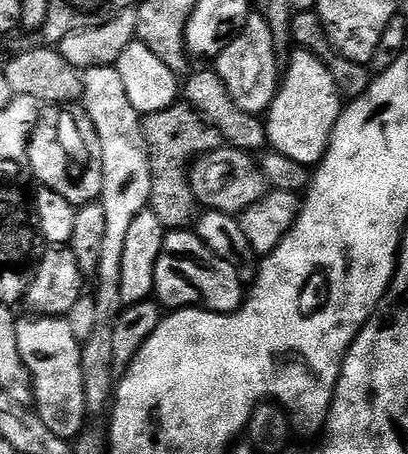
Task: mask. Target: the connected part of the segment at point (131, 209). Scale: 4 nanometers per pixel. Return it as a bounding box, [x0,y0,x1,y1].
[81,65,152,416]

